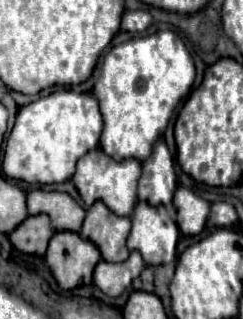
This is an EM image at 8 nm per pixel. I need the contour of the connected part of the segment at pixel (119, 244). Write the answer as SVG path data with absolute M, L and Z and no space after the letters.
M97 201L87 209L81 237L97 245L103 261L121 263L125 261L125 257L129 257L129 249L125 245L129 225L131 225L129 217L117 217L101 201Z

